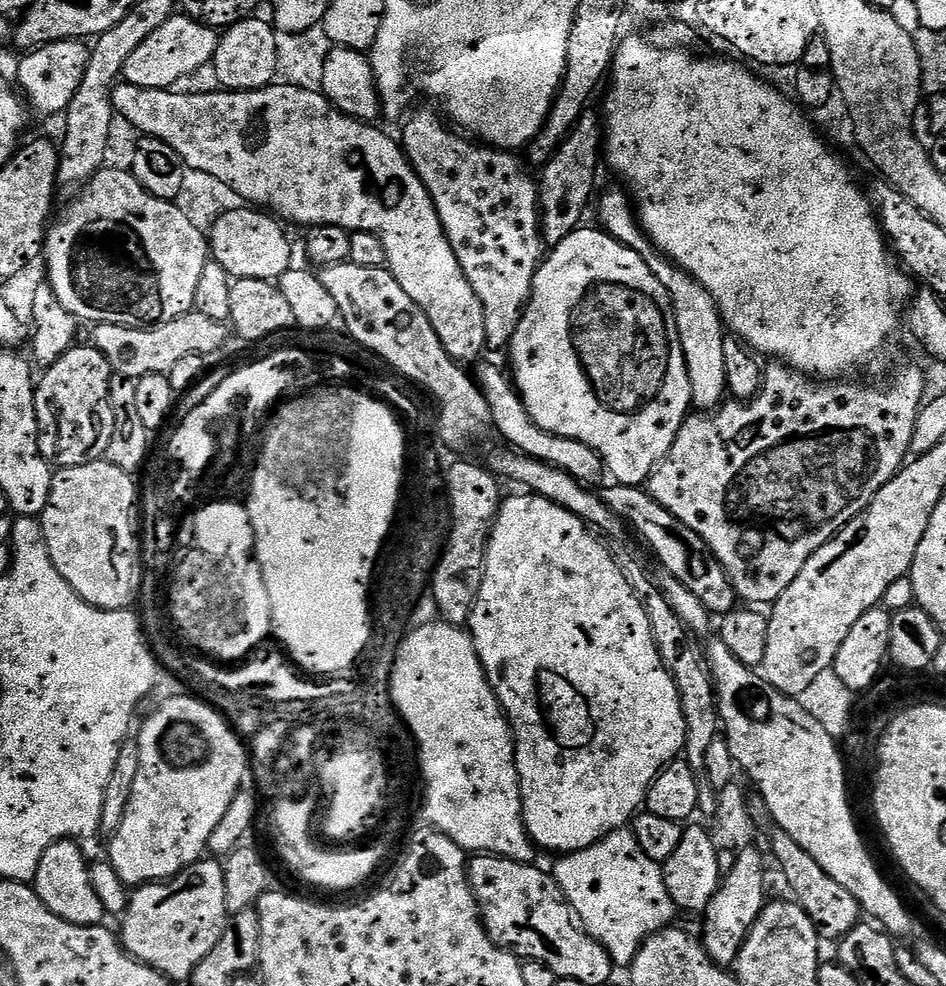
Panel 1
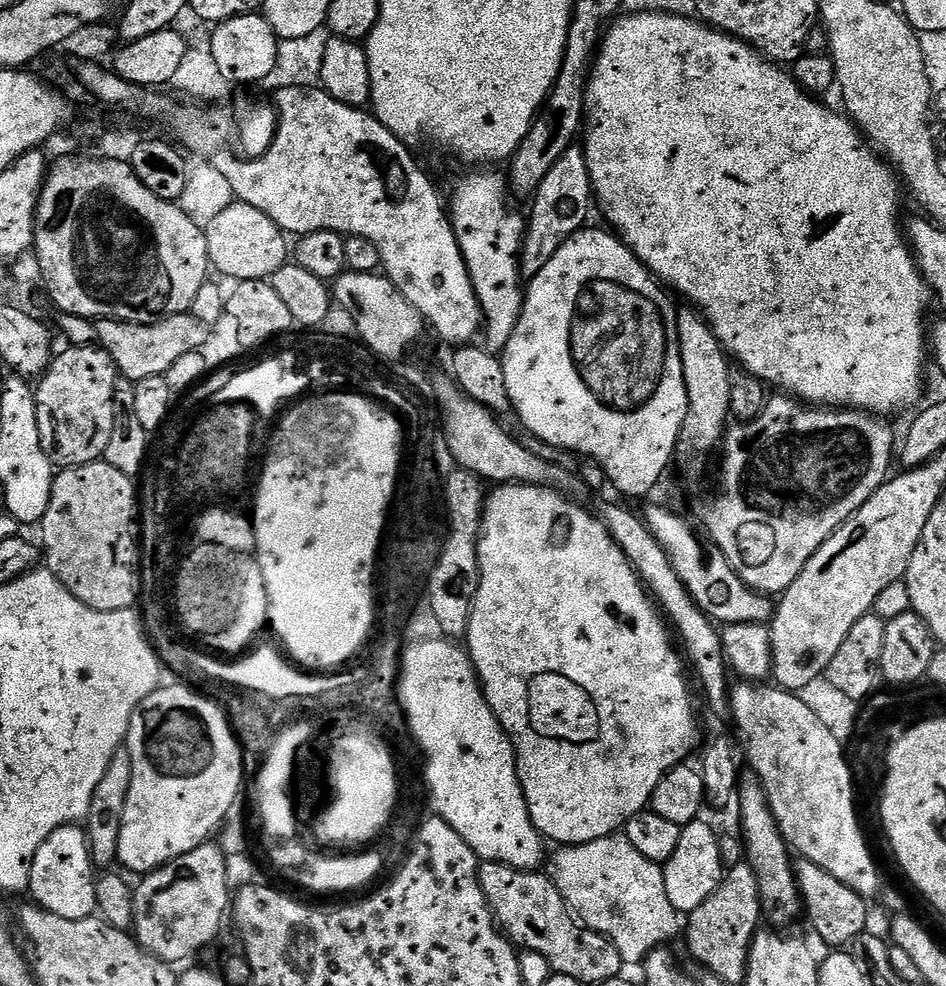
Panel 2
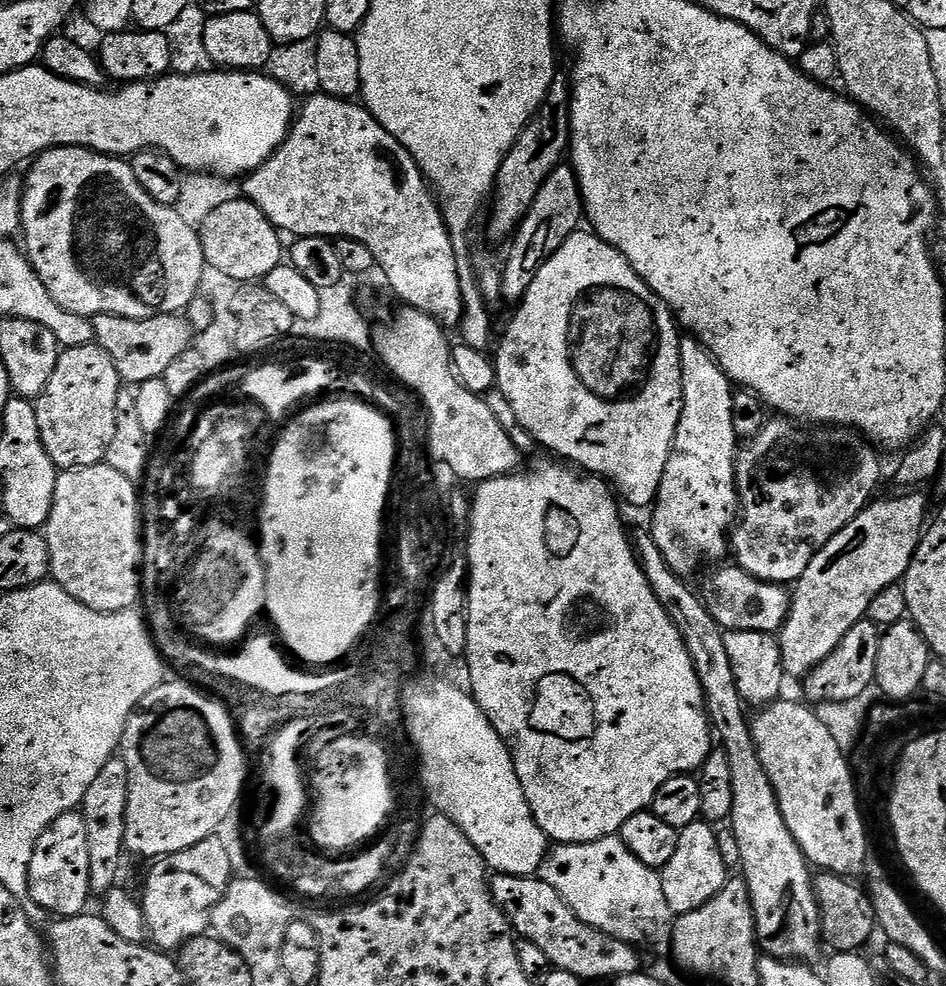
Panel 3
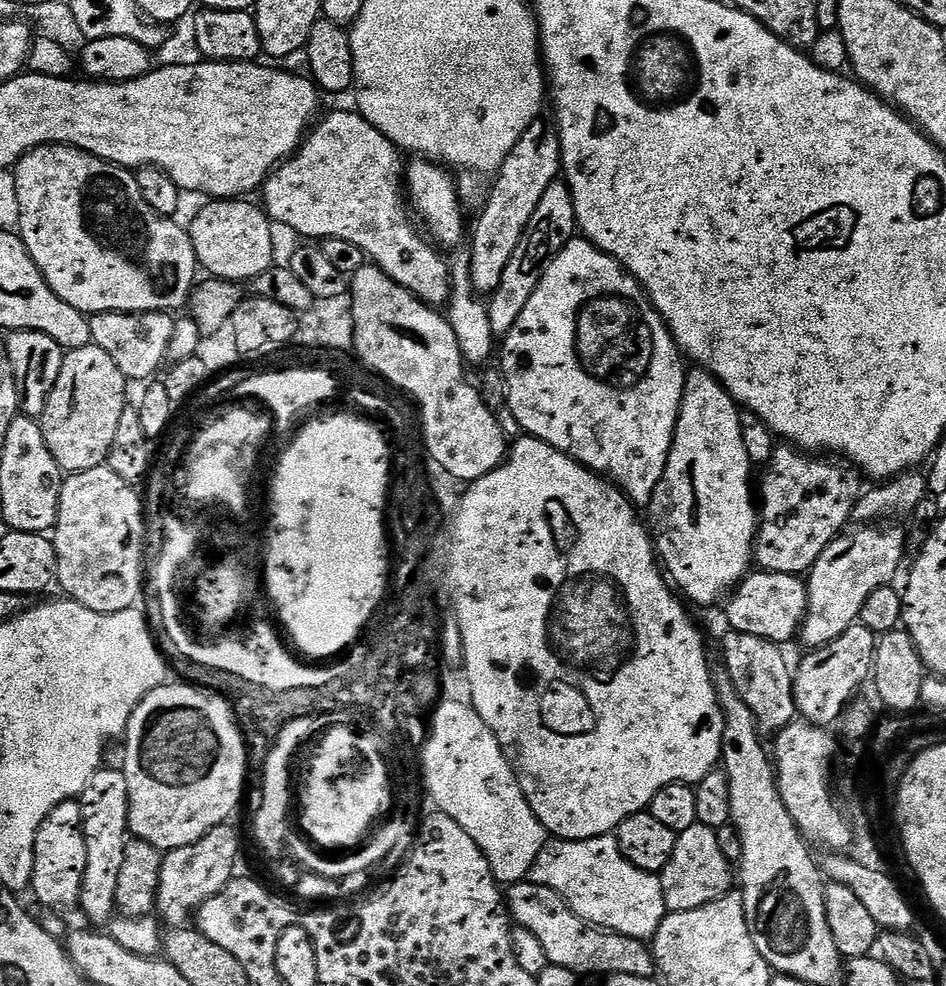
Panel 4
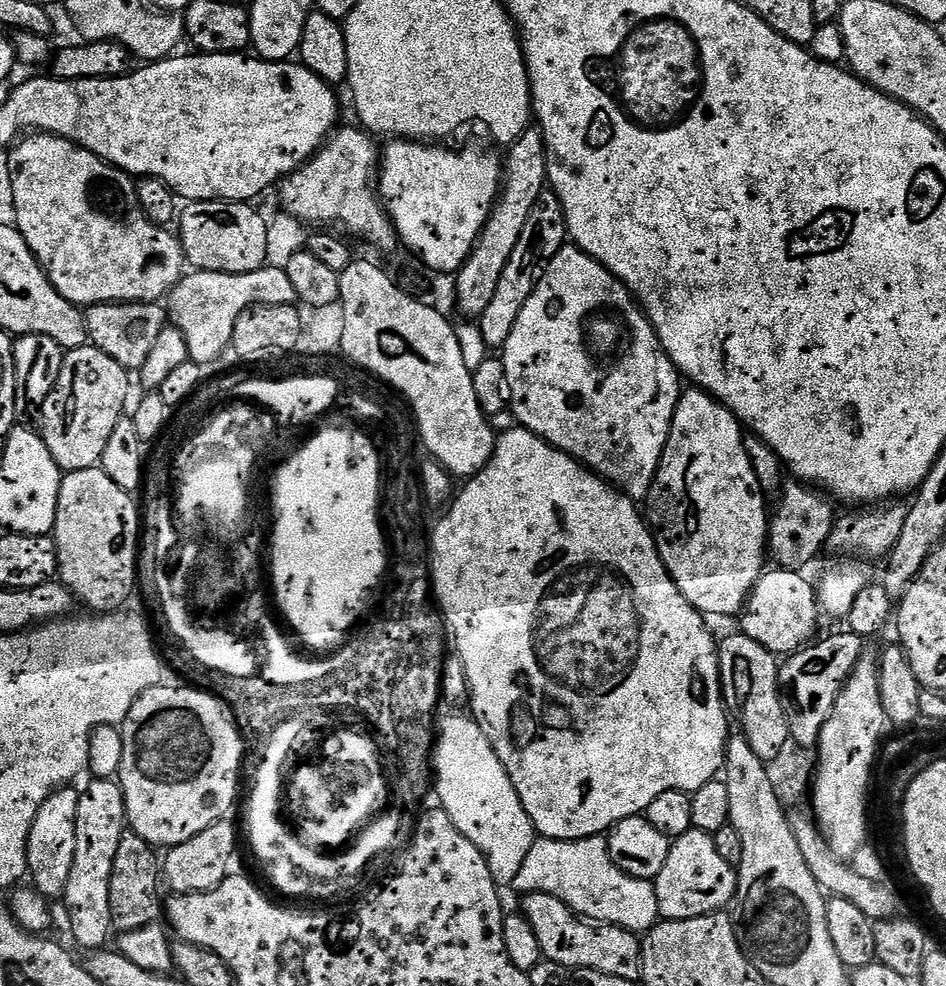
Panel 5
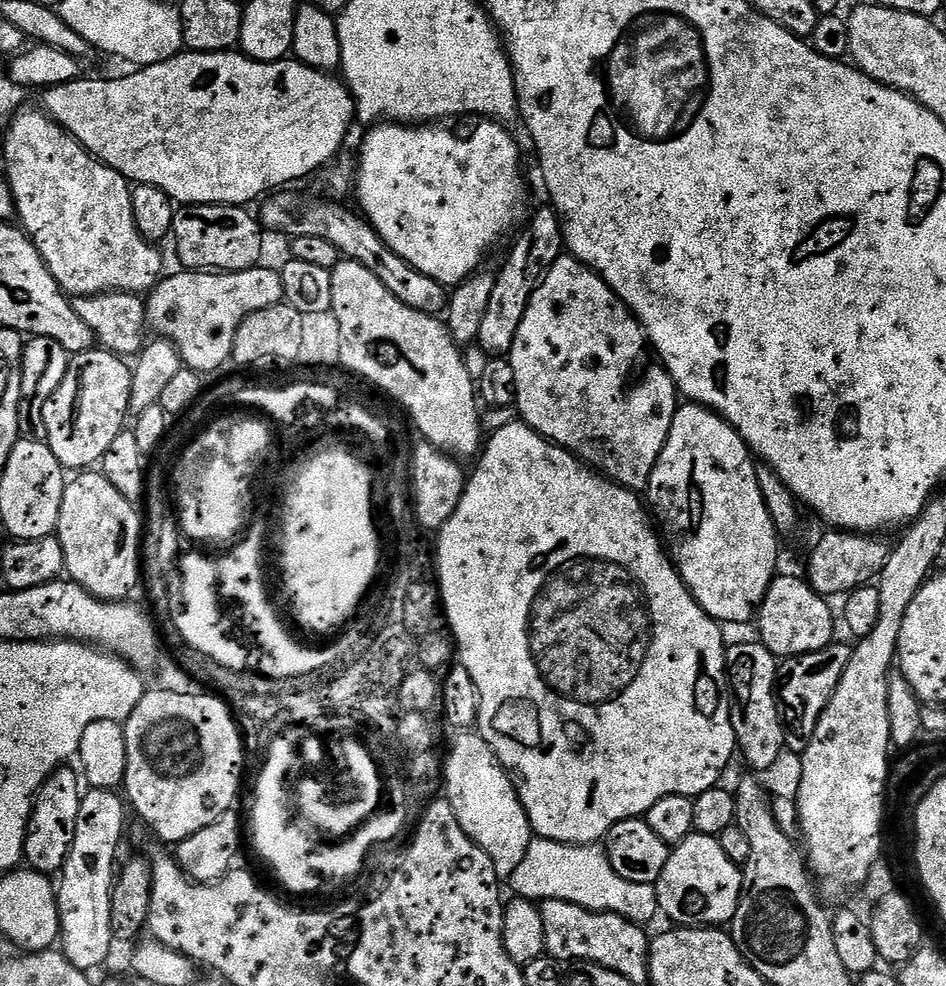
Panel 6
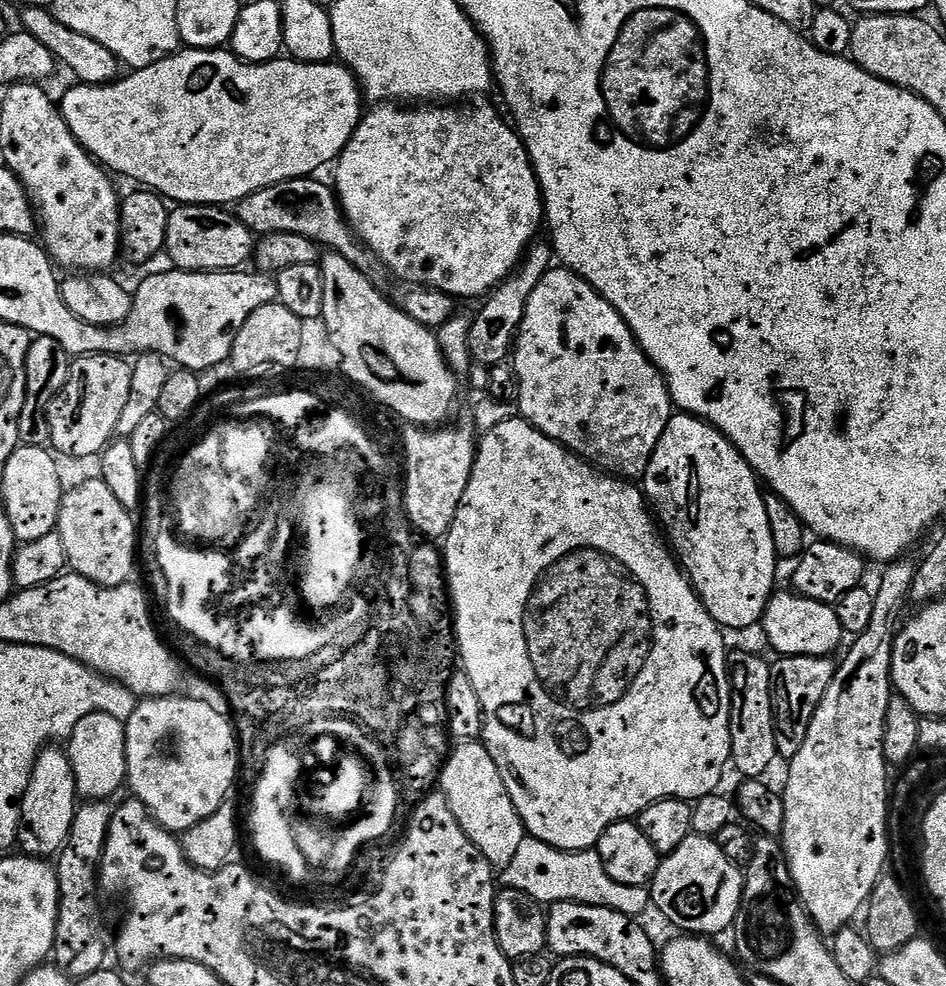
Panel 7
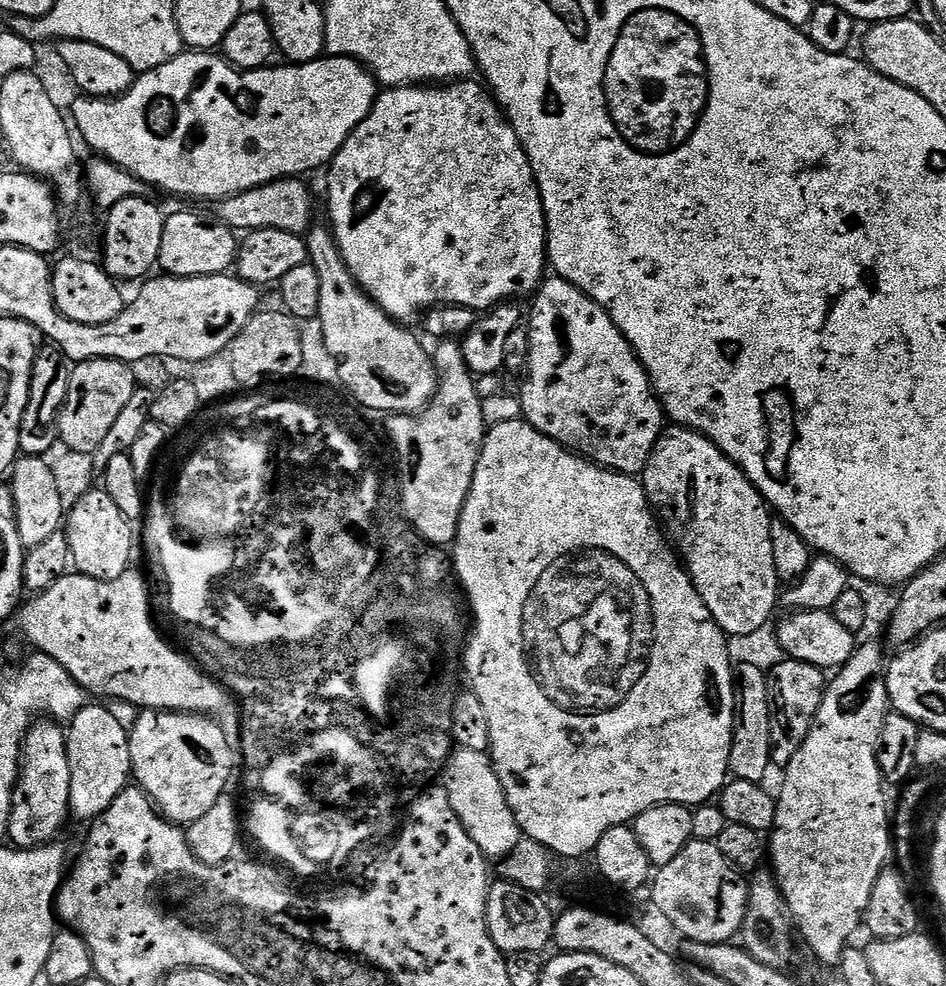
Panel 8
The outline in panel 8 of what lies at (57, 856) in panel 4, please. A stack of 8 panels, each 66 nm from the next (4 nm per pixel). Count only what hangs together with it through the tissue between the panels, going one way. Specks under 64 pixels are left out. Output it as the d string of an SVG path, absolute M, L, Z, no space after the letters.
M40 718L28 730L20 765L20 776L10 810L7 839L18 848L37 848L53 843L60 827L70 820L70 762L65 729L51 718Z

